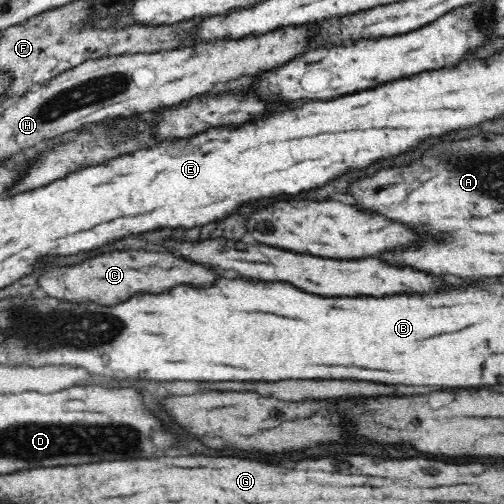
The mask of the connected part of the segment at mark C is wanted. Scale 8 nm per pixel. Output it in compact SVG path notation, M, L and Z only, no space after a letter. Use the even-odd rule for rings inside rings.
M128 250L128 252L110 252L110 254L100 254L92 260L82 262L80 266L68 266L68 268L56 268L56 266L46 266L38 284L42 290L58 300L66 302L96 302L102 306L114 306L130 296L144 292L144 294L162 294L174 288L174 284L190 284L196 288L206 288L216 282L220 274L212 272L200 264L194 264L184 258L174 258L172 254L164 252L138 252L138 250Z

